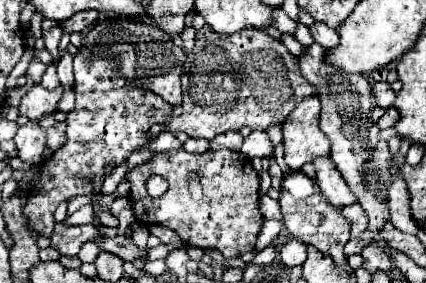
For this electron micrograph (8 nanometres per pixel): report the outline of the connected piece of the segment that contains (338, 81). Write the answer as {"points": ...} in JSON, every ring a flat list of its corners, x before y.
{"points":[[312,44,308,46,308,52,304,56,300,56,300,70,304,74,304,78,314,84,318,88,318,96,322,100,322,118,320,118,320,130,324,130,324,134,330,138,332,142,332,160,336,164,336,168,340,170,342,178,346,180,346,184,350,186,350,190,356,194,356,198,360,200,362,208,368,212,370,216,370,226,372,230,366,230,358,240,348,240,346,248,344,248,344,256,350,258,354,254,360,254,364,246,368,246,376,234,384,228,384,224,390,220,390,210,388,210,388,200,380,194,374,194,364,182,362,182,362,174,366,172,366,162,372,158,370,150,368,150,368,130,372,126,370,120,370,112,376,108,376,98,372,92,372,82,368,76,362,74,348,74,344,70,338,70,336,66,326,62,326,48,322,48,320,44]]}

